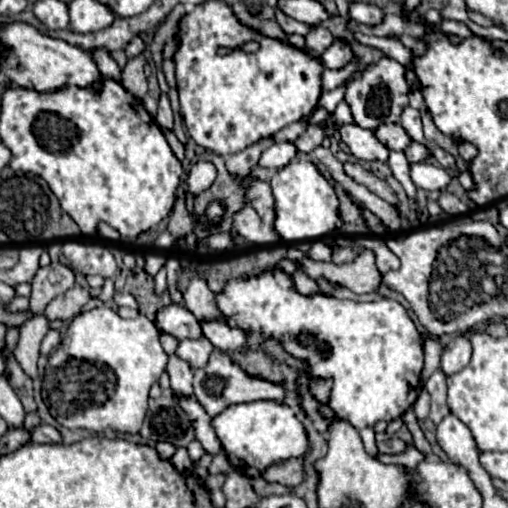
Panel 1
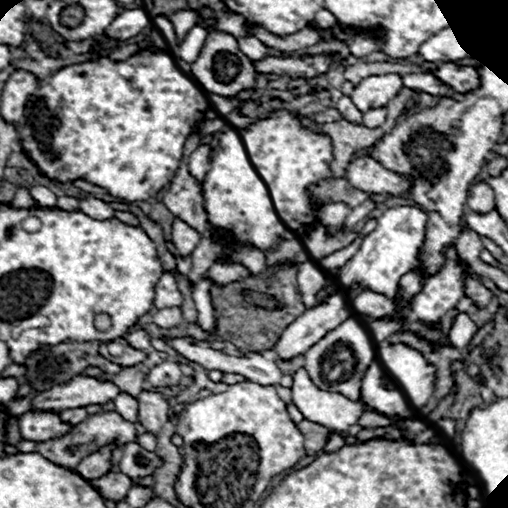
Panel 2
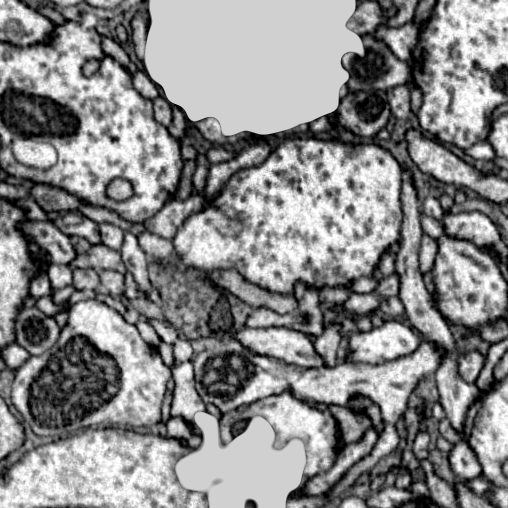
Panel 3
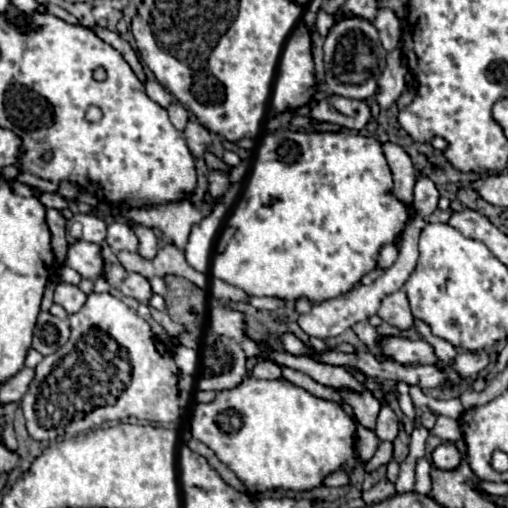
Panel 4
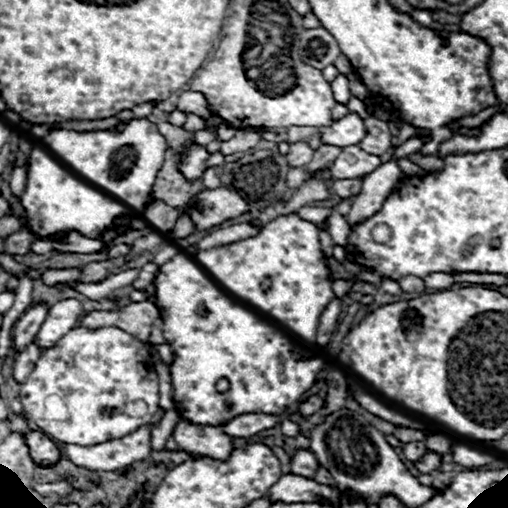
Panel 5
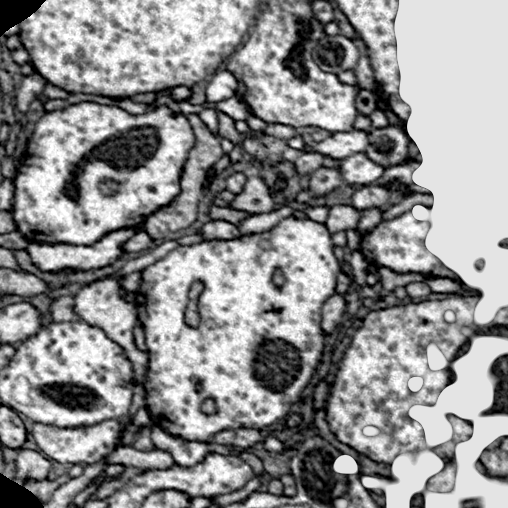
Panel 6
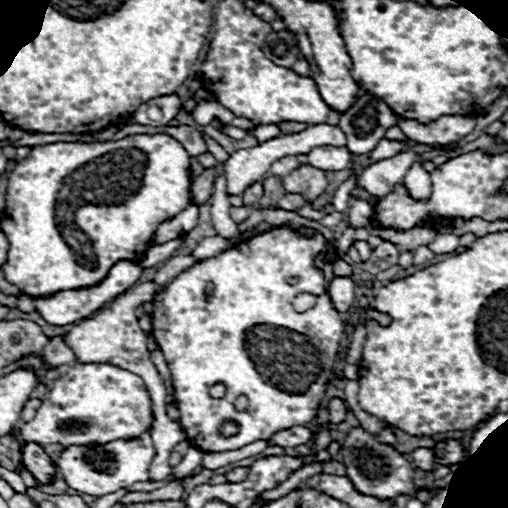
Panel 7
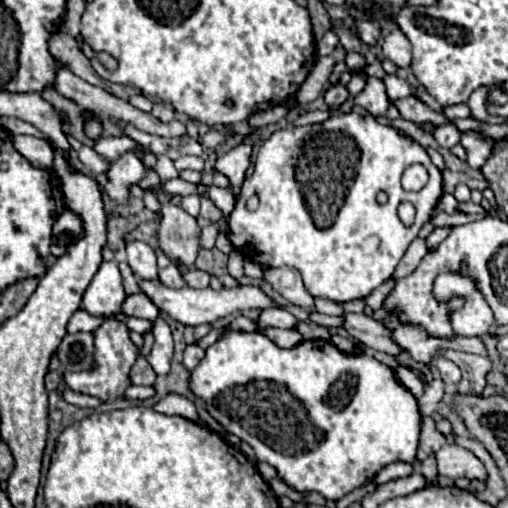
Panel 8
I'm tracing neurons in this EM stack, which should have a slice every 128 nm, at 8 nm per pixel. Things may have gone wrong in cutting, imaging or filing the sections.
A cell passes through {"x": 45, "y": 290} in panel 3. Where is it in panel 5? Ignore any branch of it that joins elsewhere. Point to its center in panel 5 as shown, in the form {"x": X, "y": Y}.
{"x": 340, "y": 90}

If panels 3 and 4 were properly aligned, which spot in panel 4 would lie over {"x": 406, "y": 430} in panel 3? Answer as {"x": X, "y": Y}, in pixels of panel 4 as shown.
{"x": 399, "y": 428}

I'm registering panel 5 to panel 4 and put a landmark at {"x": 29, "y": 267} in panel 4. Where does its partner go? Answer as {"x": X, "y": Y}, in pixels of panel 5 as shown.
{"x": 385, "y": 71}

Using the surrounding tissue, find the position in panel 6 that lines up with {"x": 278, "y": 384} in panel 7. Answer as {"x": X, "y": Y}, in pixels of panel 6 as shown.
{"x": 252, "y": 386}

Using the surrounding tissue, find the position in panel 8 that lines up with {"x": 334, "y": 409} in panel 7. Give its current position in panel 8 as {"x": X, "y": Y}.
{"x": 339, "y": 102}

